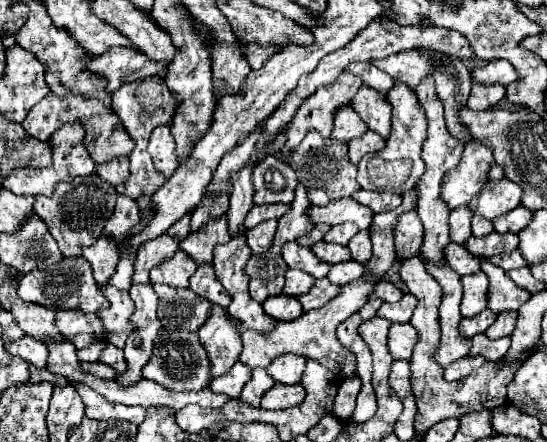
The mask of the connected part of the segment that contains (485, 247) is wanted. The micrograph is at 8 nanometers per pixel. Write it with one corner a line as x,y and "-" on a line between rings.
492,232
488,236
482,236
482,238
472,236
466,242
466,248
474,256
490,258
490,256
498,256
498,254
516,250
518,248
518,236
514,236
514,234
496,234
496,232

